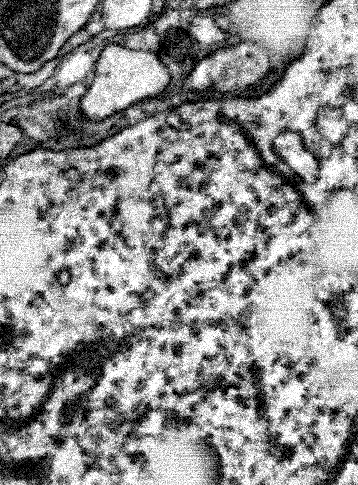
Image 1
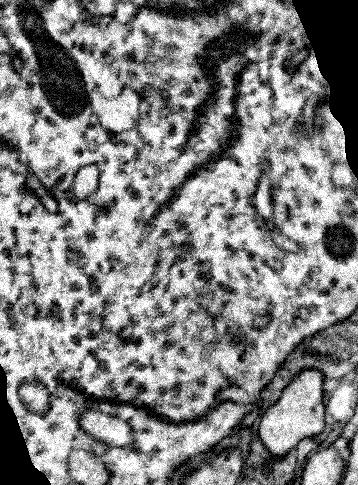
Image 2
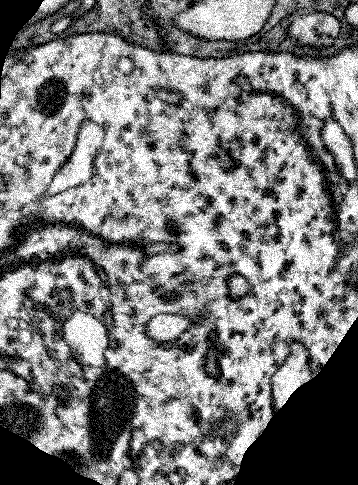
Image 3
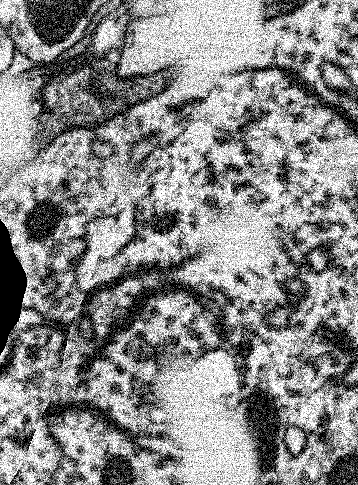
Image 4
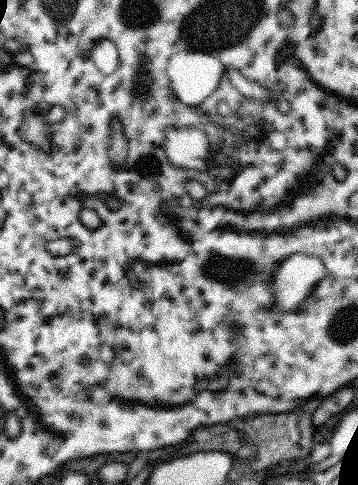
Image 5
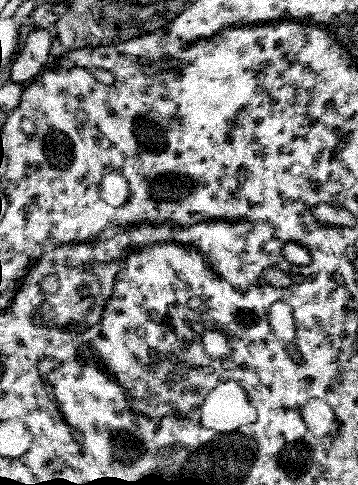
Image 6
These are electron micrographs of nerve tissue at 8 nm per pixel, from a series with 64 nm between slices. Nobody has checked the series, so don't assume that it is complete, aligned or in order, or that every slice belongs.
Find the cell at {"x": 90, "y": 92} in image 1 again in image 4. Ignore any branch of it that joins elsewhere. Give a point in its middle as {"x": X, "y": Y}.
{"x": 151, "y": 44}

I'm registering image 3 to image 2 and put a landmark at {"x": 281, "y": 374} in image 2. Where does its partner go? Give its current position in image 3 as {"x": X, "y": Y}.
{"x": 200, "y": 55}

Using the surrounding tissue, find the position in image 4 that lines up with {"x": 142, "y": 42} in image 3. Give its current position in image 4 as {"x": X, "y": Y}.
{"x": 106, "y": 121}

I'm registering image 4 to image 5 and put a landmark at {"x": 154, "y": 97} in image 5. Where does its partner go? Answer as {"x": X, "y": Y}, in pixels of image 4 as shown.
{"x": 250, "y": 417}

